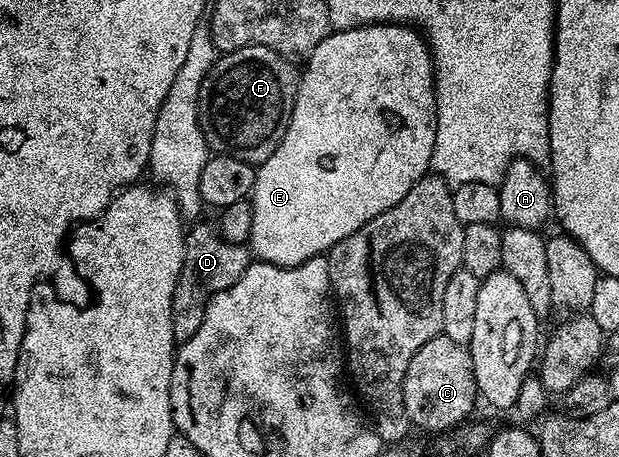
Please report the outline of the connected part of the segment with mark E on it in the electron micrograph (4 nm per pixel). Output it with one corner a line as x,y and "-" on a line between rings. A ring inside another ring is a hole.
366,23
363,27
350,27
344,31
332,30
330,35
313,49
313,53
305,61
299,80
299,92
293,105
293,113
289,121
289,129
285,129
285,137
281,137
281,145
273,149
266,161
258,164
255,173
255,184
249,196
253,209
253,233
249,240
250,250
256,260
272,263
278,267
296,267
309,257
317,257
330,251
333,245
345,241
361,225
373,221
385,209
397,205
417,181
428,174
433,145
437,141
437,101
435,100
435,64
431,61
431,49
427,40
416,28
402,23

